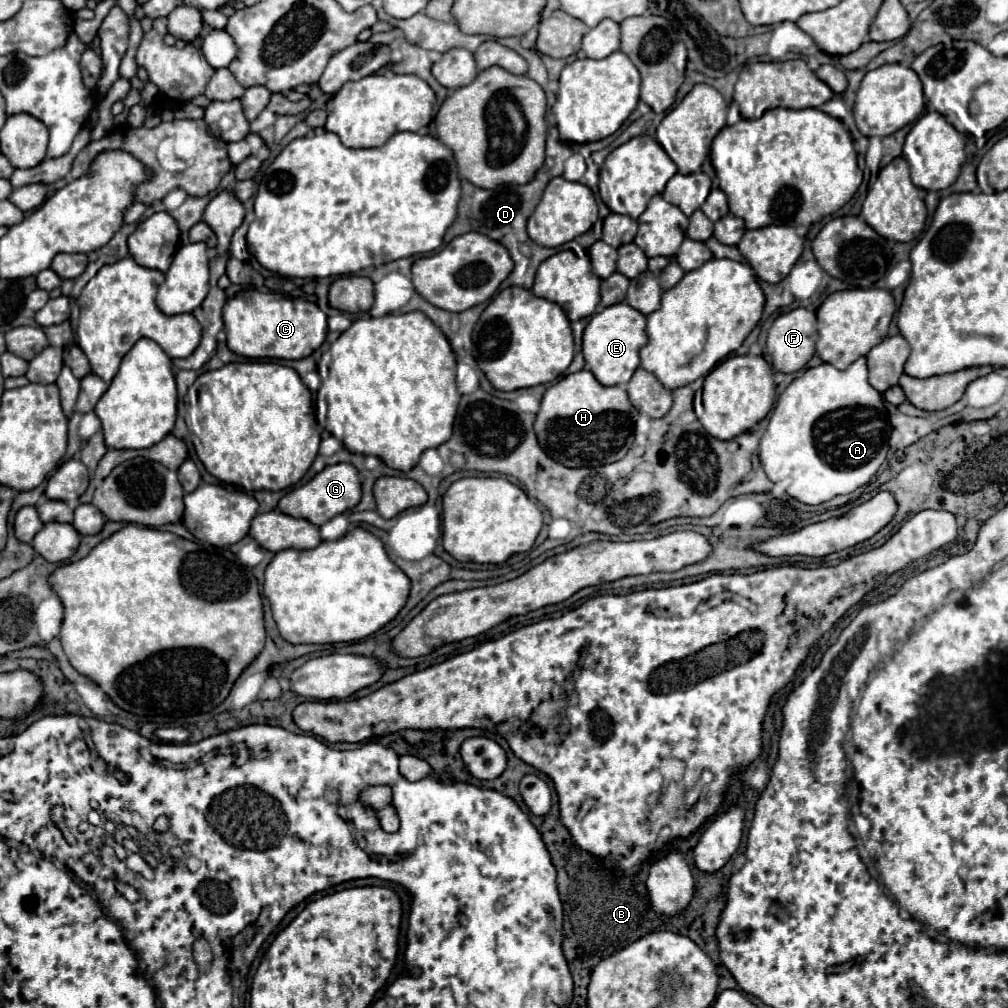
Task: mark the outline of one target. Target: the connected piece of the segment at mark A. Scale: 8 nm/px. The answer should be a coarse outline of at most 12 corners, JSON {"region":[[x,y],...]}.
{"region":[[864,358],[808,368],[760,440],[772,482],[822,504],[886,460]]}

